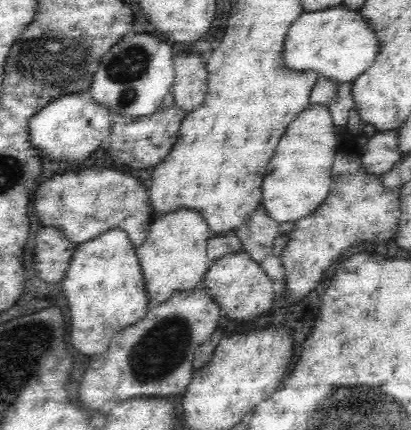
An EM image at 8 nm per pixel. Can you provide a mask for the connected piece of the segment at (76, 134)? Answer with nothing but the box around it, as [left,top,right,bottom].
[29,90,112,164]

